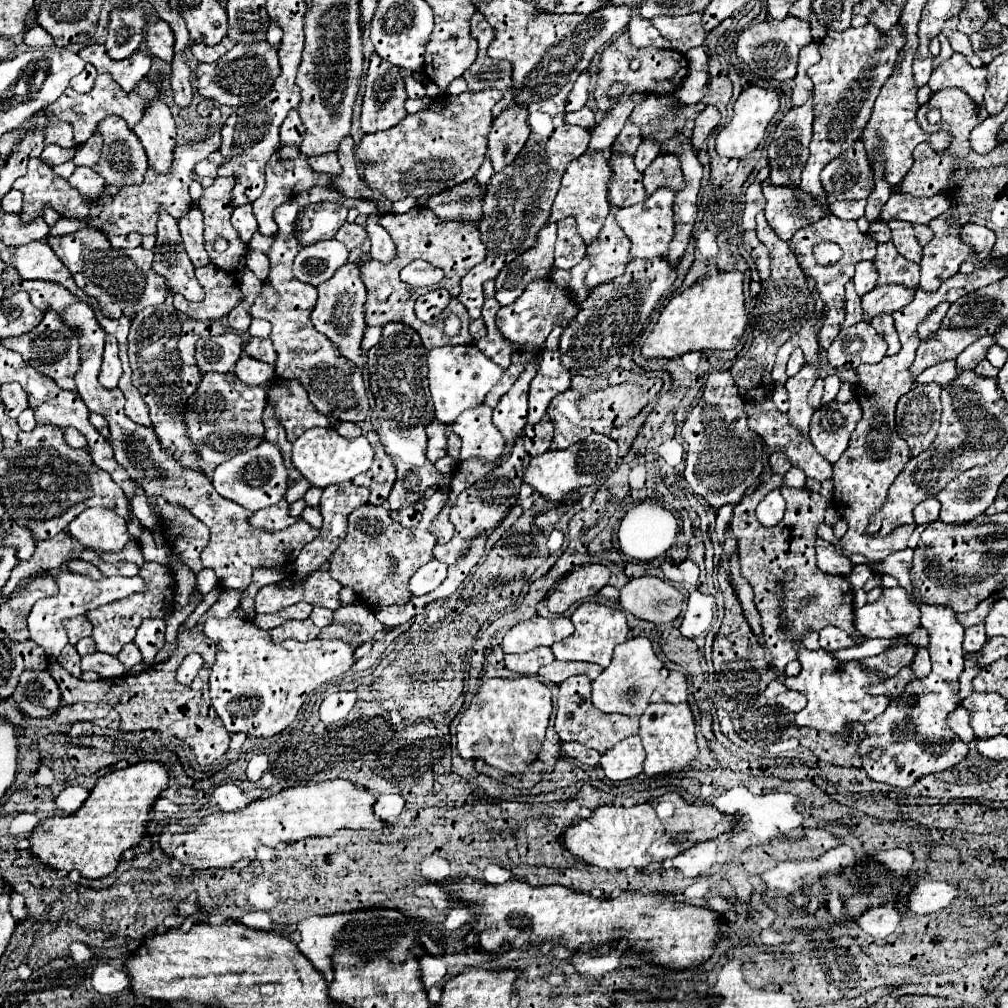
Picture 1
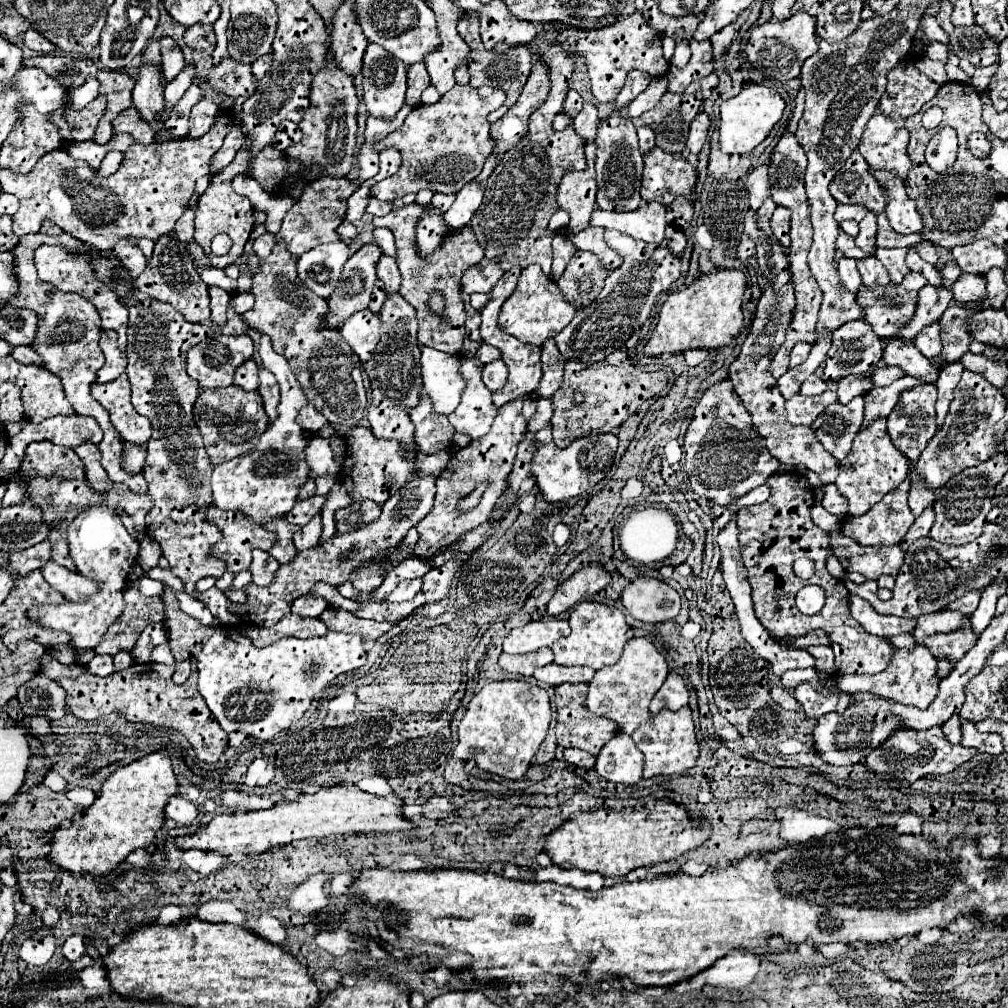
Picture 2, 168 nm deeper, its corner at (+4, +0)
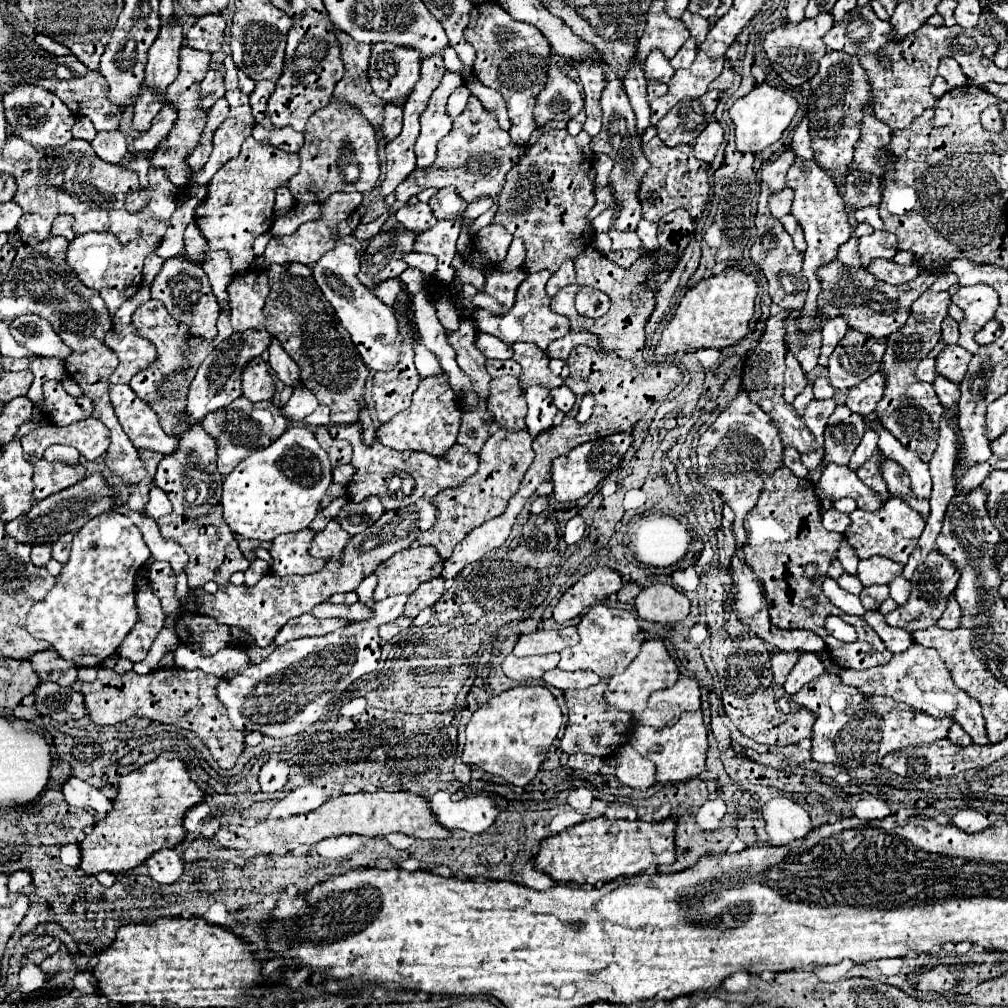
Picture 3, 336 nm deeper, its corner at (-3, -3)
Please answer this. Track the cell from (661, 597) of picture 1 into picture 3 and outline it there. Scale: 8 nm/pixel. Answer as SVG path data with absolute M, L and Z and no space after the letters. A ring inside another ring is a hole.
M651 584L635 598L635 608L643 620L673 624L689 614L689 598L677 592L671 584Z

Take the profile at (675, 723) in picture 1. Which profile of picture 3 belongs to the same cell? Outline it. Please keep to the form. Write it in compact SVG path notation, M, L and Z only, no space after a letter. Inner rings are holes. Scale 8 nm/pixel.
M685 712L673 726L651 728L637 726L631 734L629 744L645 758L649 758L657 768L657 782L681 782L687 778L695 778L705 770L705 754L707 754L707 730L703 724L701 712Z

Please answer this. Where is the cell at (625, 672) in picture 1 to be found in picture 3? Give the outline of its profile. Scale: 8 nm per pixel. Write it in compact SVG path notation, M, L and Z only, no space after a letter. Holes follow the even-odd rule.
M647 640L643 642L641 646L641 652L639 656L621 672L621 674L615 674L611 680L609 680L609 688L605 692L605 700L607 704L611 704L613 708L617 710L623 710L623 712L629 712L635 722L639 718L639 714L645 710L647 706L647 698L657 692L657 690L663 690L671 684L675 684L675 680L679 678L679 670L677 670L677 664L675 660L669 656L665 644L661 640Z

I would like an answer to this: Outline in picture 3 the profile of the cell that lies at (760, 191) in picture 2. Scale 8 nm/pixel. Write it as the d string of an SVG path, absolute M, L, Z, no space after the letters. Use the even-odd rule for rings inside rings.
M789 148L789 150L785 150L775 162L771 162L771 164L767 164L767 166L763 168L761 180L763 180L763 184L767 184L767 186L771 188L771 192L777 192L777 190L781 190L781 188L785 186L787 170L793 166L795 158L797 158L795 152Z

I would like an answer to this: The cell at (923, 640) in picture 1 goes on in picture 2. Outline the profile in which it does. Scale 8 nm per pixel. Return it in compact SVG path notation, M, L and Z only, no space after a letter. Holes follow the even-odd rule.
M938 611L938 613L928 613L918 617L918 625L914 629L914 639L918 645L924 645L926 637L938 635L938 633L950 633L962 627L966 621L966 615L960 611Z

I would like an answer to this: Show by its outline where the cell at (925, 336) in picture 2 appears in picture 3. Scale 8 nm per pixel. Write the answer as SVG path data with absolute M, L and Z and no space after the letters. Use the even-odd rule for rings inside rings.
M947 346L937 356L937 372L947 380L959 384L967 372L969 360L971 360L971 354L965 352L961 346Z

